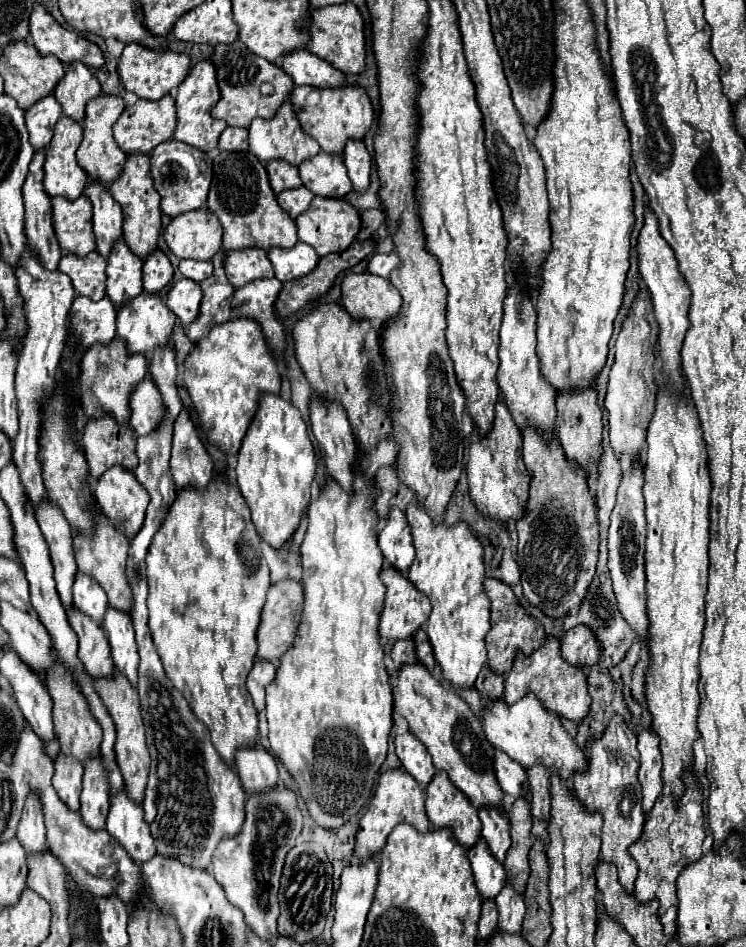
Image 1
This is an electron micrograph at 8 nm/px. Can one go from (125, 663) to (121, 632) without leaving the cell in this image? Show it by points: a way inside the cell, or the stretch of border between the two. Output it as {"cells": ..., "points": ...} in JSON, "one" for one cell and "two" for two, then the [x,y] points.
{"cells":"one","points":[[124,648]]}

